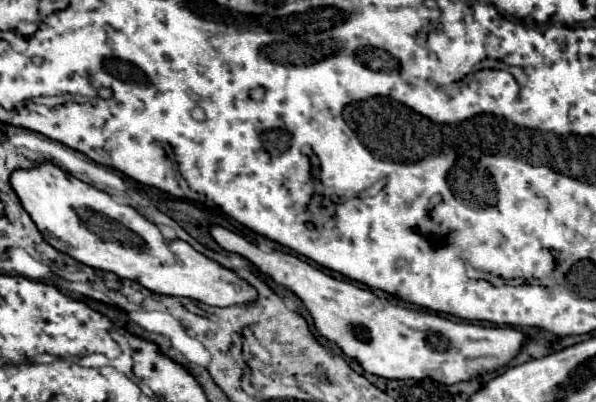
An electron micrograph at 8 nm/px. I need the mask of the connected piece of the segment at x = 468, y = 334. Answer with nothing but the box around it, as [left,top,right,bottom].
[210,226,526,386]

